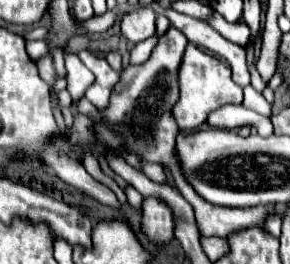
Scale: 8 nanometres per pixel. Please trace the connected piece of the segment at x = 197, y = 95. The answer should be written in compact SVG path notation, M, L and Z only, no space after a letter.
M194 43L186 45L184 57L182 57L182 63L178 69L178 87L180 87L180 97L178 97L178 103L174 103L172 117L182 131L198 129L206 121L206 115L210 111L214 111L226 103L232 103L232 105L242 103L242 87L238 87L232 81L230 65L226 65L218 57L212 57L212 55L200 51Z

